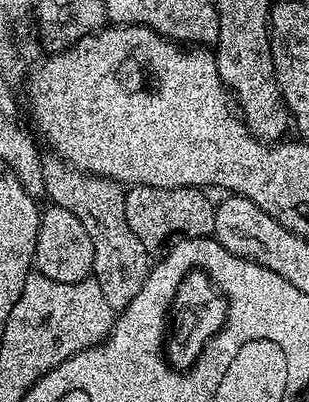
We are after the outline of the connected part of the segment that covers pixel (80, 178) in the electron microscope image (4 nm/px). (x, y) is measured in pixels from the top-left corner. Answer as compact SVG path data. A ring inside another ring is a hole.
M48 156L42 164L42 180L44 193L51 205L66 208L66 212L74 212L78 220L82 220L82 228L90 235L90 244L94 244L94 264L92 274L98 288L102 288L102 296L106 296L106 304L110 304L113 312L124 310L138 296L142 284L150 269L150 252L138 240L138 236L126 224L126 208L124 207L125 187L109 178L99 178L97 174L88 174L84 170L75 170L62 158Z

